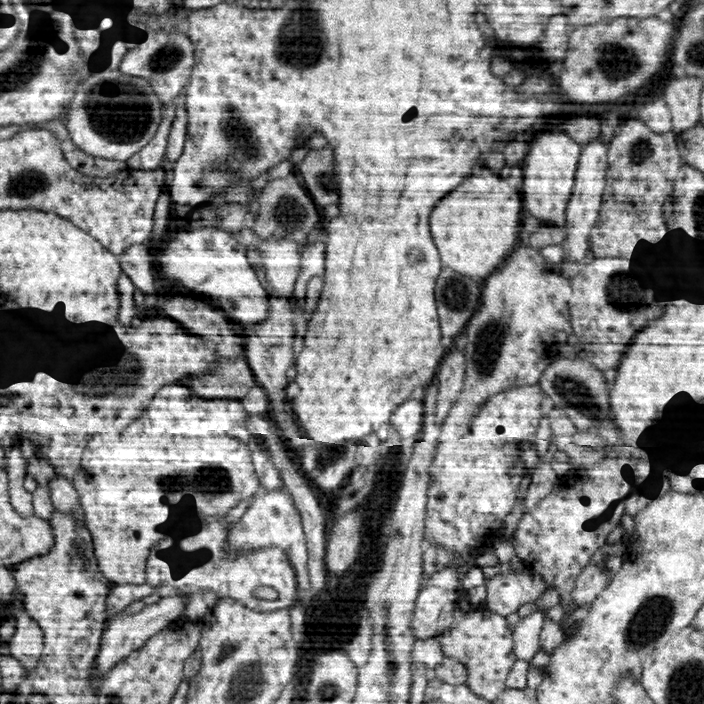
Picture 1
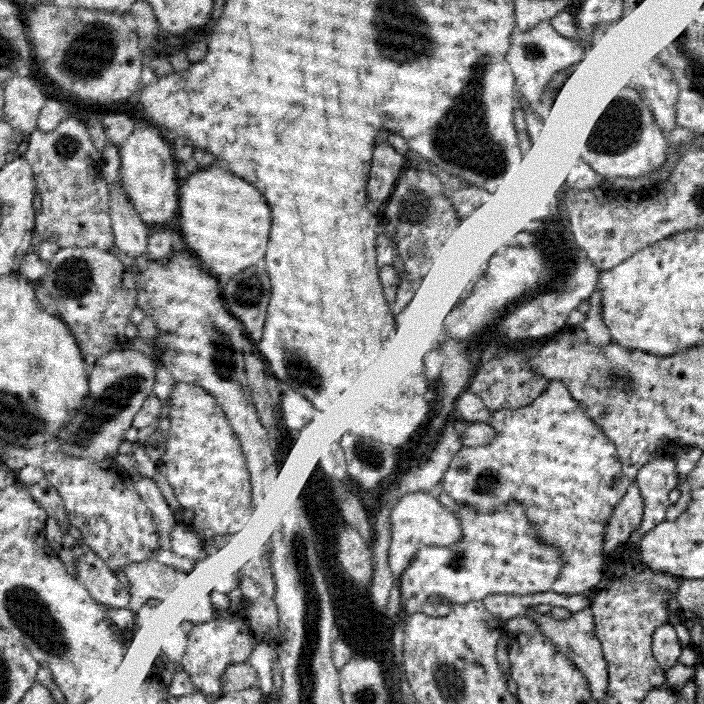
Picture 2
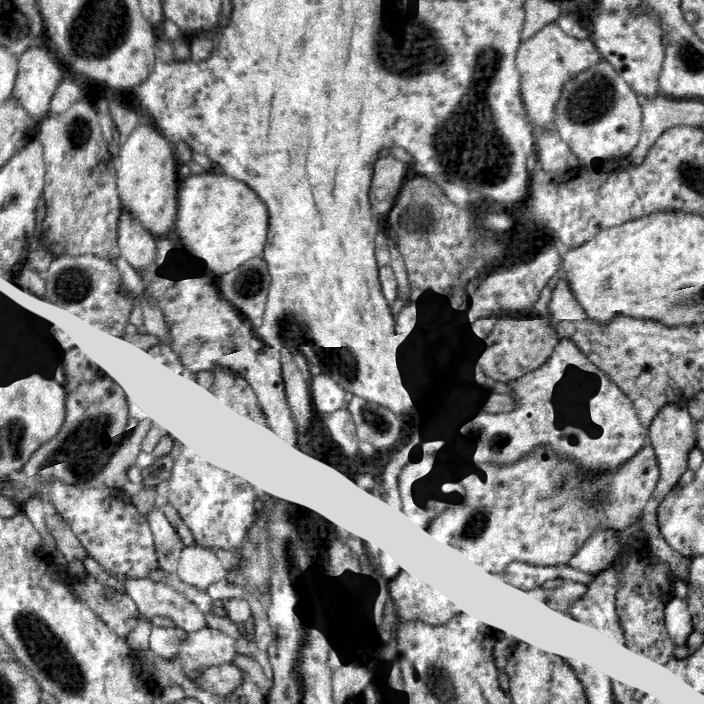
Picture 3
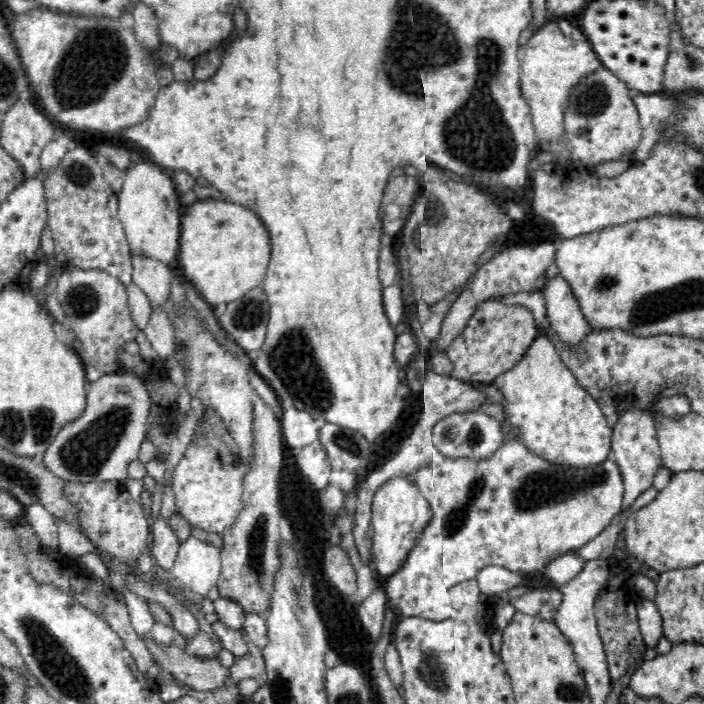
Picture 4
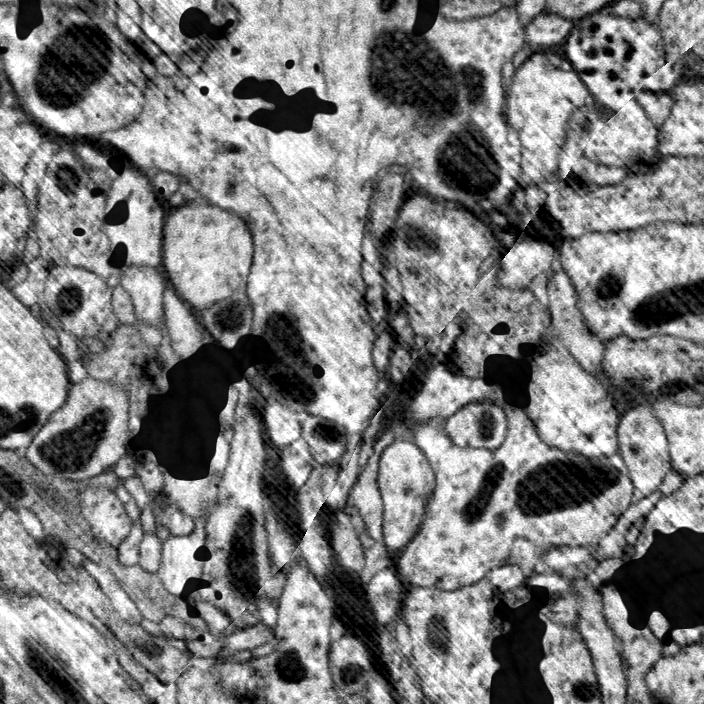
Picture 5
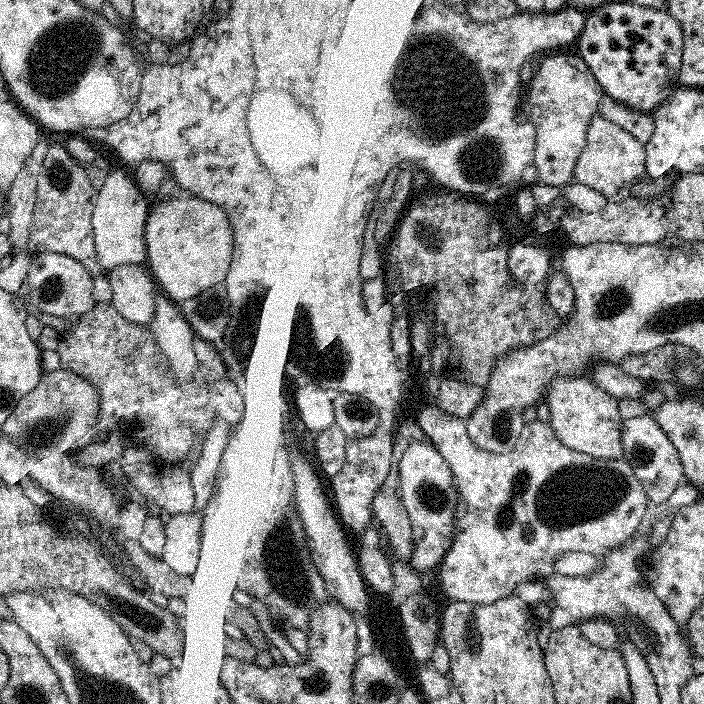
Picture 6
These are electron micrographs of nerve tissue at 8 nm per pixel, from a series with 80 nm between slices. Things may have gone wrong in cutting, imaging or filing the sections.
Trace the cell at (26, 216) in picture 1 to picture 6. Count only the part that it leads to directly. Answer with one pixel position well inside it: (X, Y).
(633, 299)

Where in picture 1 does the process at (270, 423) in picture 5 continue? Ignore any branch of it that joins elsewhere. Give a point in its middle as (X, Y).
(407, 419)

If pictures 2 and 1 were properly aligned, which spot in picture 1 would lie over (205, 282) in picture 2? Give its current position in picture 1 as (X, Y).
(502, 289)

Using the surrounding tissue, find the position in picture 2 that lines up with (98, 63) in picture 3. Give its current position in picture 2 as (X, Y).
(84, 89)

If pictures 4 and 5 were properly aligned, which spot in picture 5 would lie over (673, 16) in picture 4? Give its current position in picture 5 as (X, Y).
(663, 43)

